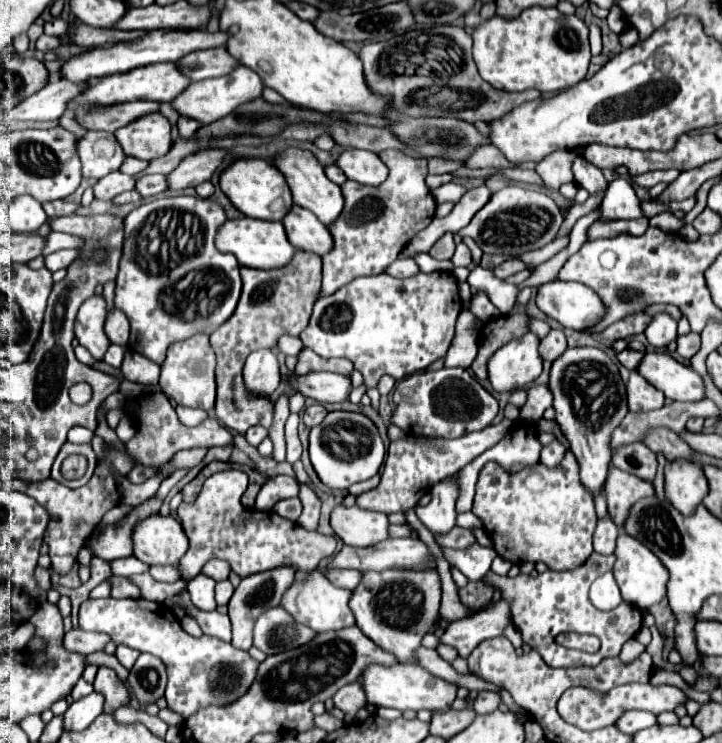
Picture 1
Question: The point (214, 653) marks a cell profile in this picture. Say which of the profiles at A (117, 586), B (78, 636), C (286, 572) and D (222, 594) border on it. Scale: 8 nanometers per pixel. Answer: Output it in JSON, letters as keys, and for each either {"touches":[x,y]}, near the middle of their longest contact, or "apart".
{"A":{"touches":[124,597]},"B":{"touches":[95,631]},"C":{"touches":[238,648]},"D":"apart"}

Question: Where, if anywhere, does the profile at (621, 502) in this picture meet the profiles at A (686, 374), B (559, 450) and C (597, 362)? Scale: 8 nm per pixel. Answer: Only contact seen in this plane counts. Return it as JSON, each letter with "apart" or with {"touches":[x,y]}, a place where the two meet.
{"A":"apart","B":"apart","C":{"touches":[606,476]}}

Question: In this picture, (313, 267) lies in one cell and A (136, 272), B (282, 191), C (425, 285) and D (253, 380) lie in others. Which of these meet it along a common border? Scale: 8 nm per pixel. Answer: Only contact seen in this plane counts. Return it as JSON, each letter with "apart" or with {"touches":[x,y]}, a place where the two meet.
{"A":{"touches":[236,303]},"B":"apart","C":{"touches":[310,316]},"D":{"touches":[243,376]}}

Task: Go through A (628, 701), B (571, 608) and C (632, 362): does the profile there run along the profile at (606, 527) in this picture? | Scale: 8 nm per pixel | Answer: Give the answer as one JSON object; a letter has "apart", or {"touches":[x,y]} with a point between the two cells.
{"A":"apart","B":{"touches":[602,553]},"C":"apart"}

